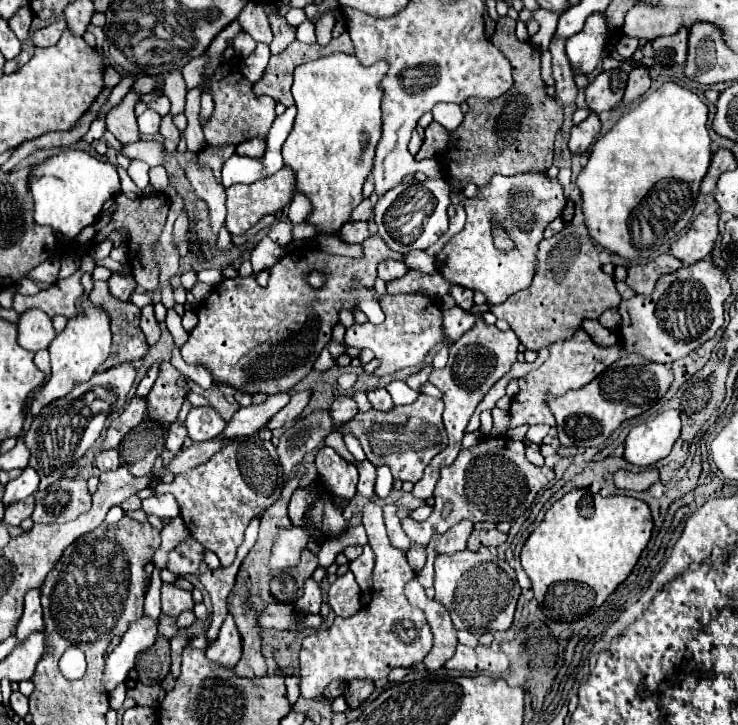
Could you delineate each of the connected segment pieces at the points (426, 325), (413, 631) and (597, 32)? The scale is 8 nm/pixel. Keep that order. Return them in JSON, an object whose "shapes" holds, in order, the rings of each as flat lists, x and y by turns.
{"shapes":[[[420,293,418,295,396,295,396,297,384,295,382,297,382,309,386,315,384,323,380,323,380,325,374,325,370,321,364,325,354,323,352,327,346,329,342,343,336,343,336,341,328,343,328,351,330,351,334,361,342,353,346,353,346,347,368,347,382,361,382,365,376,373,378,375,390,375,398,369,420,365,430,349,442,345,442,341,444,341,444,337,442,337,442,313,440,313,440,307,434,299,420,295]],[[364,503,362,525,376,559,372,599,368,607,362,607,356,615,348,619,336,617,330,629,320,629,304,639,300,649,300,693,306,699,324,693,324,689,338,679,344,683,352,679,384,679,396,667,412,667,414,663,420,663,432,649,432,631,424,613,404,595,404,585,412,581,416,573,410,569,406,555,390,545,382,507,378,503]],[[592,13,584,29,566,41,566,55,574,71,590,73,598,67,608,37,608,23,604,13]]]}

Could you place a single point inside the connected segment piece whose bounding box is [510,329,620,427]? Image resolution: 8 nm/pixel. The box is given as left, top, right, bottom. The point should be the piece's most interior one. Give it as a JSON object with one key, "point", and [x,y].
{"point":[571,365]}

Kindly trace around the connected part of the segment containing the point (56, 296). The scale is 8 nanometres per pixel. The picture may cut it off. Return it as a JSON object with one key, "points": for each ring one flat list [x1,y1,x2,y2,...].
{"points":[[84,255,82,257,82,267,80,271,76,271,74,275,70,275,68,279,60,279,56,281,48,291,40,291,36,295,20,295,16,293,14,297,14,309,22,315,24,311,38,307,42,311,46,311,50,317,54,315,64,315,64,317,76,317,76,307,74,301,78,297,84,295,84,289,80,285,80,277,84,271,92,271,94,269,94,259,92,255]]}

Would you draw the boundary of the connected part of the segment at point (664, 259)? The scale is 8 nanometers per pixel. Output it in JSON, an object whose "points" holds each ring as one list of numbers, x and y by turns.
{"points":[[664,253,660,257,656,257,654,261,642,263,642,265,632,265,628,269,628,277,626,283,640,295,652,295,656,281,666,275,666,273,674,273,676,269,682,267,682,261,678,261,676,257]]}

